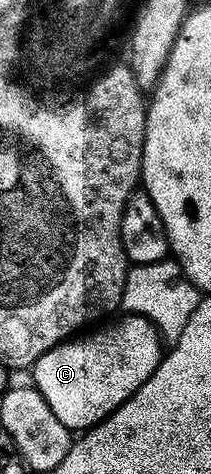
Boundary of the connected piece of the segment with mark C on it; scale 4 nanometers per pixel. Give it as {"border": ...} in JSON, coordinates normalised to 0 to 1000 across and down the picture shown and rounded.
{"border":[[[592,660],[583,669],[441,705],[403,703],[280,722],[147,774],[147,804],[171,823],[318,907],[393,911],[460,899],[711,802],[787,745],[725,679],[649,662]]]}

